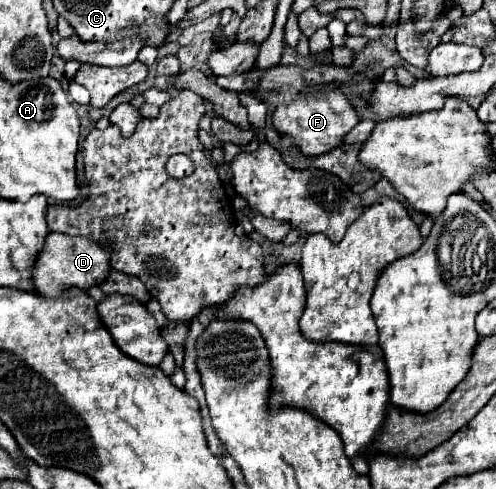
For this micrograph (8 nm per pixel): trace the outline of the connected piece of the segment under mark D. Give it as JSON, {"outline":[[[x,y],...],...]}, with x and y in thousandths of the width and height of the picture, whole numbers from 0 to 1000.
{"outline":[[[101,476],[93,485],[89,509],[73,526],[65,542],[65,579],[77,599],[117,607],[137,587],[161,587],[181,591],[190,583],[202,583],[222,554],[222,513],[198,501],[194,493],[181,493],[177,485],[145,485],[129,476]]]}

